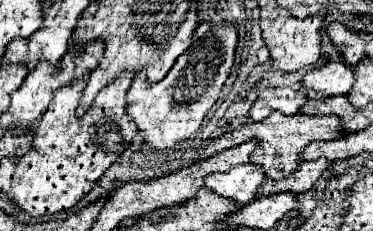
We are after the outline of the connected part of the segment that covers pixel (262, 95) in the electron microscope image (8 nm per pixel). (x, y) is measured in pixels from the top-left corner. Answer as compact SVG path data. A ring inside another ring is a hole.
M265 88L259 92L255 104L249 110L249 118L259 122L267 118L273 110L281 110L283 114L297 114L301 106L307 102L305 90L293 88Z

